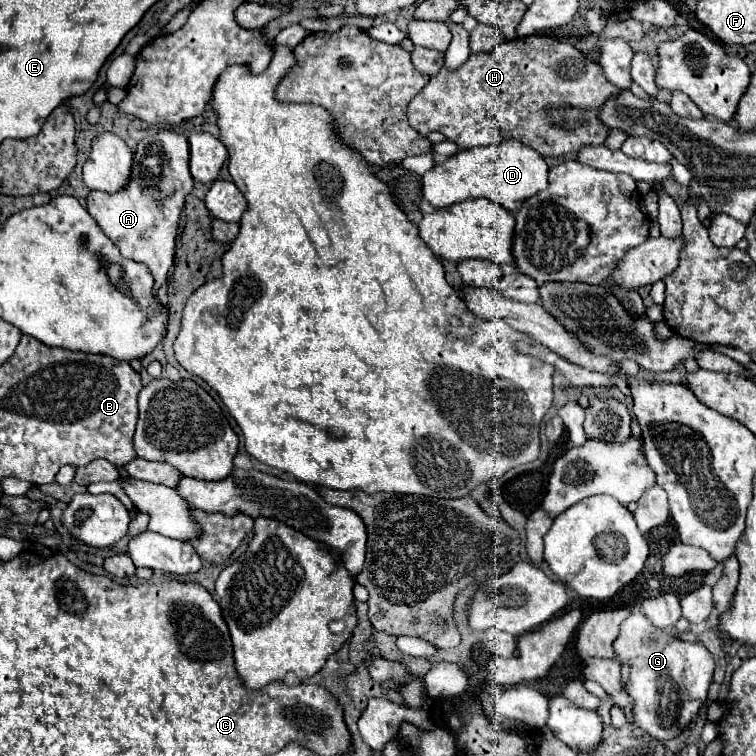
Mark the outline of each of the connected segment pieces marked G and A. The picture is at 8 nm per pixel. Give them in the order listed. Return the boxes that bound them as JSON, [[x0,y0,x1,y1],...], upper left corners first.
[[616,612,714,740],[88,132,192,290]]

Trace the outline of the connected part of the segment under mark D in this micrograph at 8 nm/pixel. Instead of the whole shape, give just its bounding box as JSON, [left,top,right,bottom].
[422,140,548,214]

